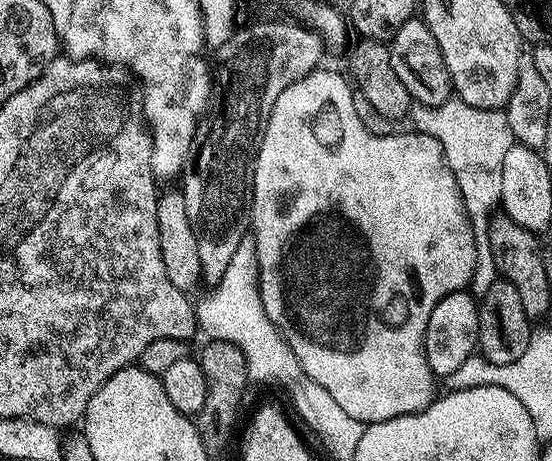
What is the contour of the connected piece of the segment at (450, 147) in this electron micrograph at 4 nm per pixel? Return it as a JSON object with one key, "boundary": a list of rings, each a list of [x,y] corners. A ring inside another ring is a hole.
{"boundary":[[[450,99],[441,105],[413,104],[411,121],[411,128],[415,132],[430,135],[430,139],[438,139],[438,143],[442,143],[444,157],[458,183],[458,191],[464,200],[464,212],[470,219],[476,240],[476,266],[470,289],[473,294],[482,295],[490,283],[498,280],[494,255],[490,255],[488,223],[492,217],[491,209],[500,205],[502,163],[506,160],[506,151],[510,151],[514,144],[510,119],[504,109],[470,107],[470,103]]]}

